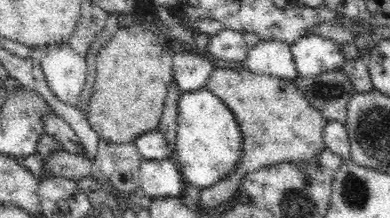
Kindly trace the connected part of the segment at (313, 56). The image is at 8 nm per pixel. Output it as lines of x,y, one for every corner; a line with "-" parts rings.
320,35
301,36
290,47
295,68
301,78
342,69
346,63
340,44

